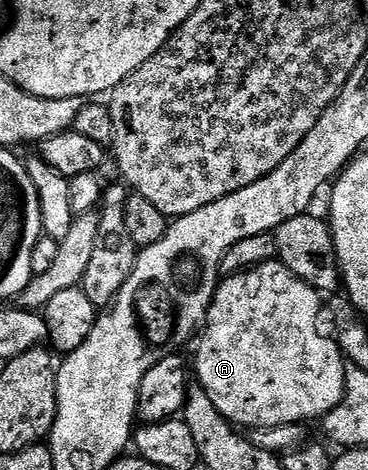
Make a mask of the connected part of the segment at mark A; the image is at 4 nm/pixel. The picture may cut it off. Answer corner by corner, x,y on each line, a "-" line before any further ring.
277,259
255,265
245,273
229,274
214,292
202,342
201,337
197,342
198,358
192,361
197,384
216,403
216,411
235,426
246,425
247,430
317,422
331,413
346,393
348,361
336,342
318,330
318,319
323,312
323,294
292,275

